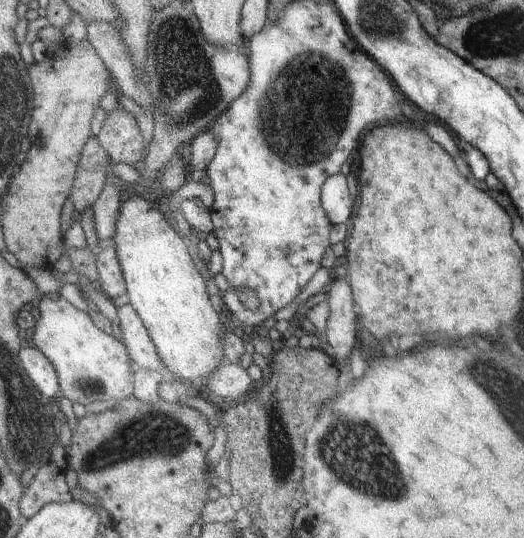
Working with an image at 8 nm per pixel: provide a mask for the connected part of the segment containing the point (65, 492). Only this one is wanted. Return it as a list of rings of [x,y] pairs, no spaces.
[[[56,462],[44,464],[25,490],[21,510],[25,520],[37,516],[46,506],[53,503],[70,503],[73,500],[71,488],[66,482],[66,470]]]

